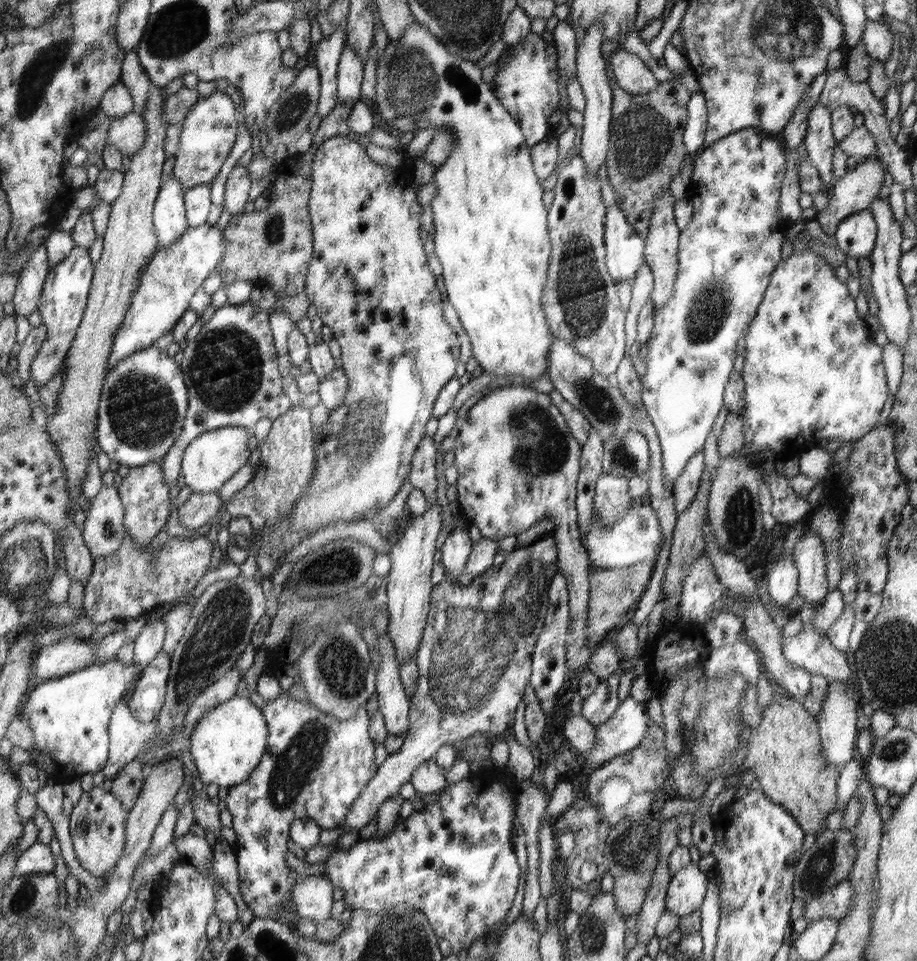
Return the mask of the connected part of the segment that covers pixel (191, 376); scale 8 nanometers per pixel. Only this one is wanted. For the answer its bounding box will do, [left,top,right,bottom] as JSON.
[161,302,292,485]

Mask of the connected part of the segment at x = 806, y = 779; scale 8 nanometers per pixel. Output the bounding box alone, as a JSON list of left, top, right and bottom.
[742,686,840,836]

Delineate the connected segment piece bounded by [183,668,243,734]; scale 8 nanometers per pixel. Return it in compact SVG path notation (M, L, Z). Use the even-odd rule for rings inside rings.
M232 669L224 674L223 678L214 682L208 689L204 689L202 693L192 702L191 708L188 710L187 718L184 720L184 731L192 734L192 730L196 727L198 720L205 715L206 712L219 704L225 703L230 698L236 696L238 685L243 679L242 673L238 669Z

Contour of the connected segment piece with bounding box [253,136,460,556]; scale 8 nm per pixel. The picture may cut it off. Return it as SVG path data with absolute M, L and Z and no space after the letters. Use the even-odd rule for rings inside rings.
M352 136L332 137L325 140L316 151L312 161L312 186L310 197L311 229L313 232L314 256L308 263L308 272L306 280L305 293L314 305L318 316L322 319L324 325L332 329L334 339L336 339L341 348L342 370L345 372L348 380L345 398L340 408L330 411L328 422L316 430L315 448L316 465L311 482L308 482L308 488L304 493L294 501L292 509L288 511L288 519L278 519L274 523L273 530L261 530L259 534L254 533L254 543L256 548L262 548L266 554L274 555L278 553L285 544L287 537L293 533L307 533L312 535L318 530L326 528L328 524L334 522L352 522L358 516L363 518L370 510L376 506L387 506L390 501L400 492L407 477L411 473L411 463L414 461L415 453L423 439L427 437L427 423L434 416L435 403L439 399L441 391L452 376L456 374L458 366L458 356L460 356L460 342L456 331L442 318L442 296L440 290L436 288L436 276L430 270L426 262L426 252L424 252L424 242L420 238L420 204L416 200L416 189L420 184L415 183L413 178L413 162L407 159L400 166L388 167L382 166L370 159L366 154L366 148L355 141Z

